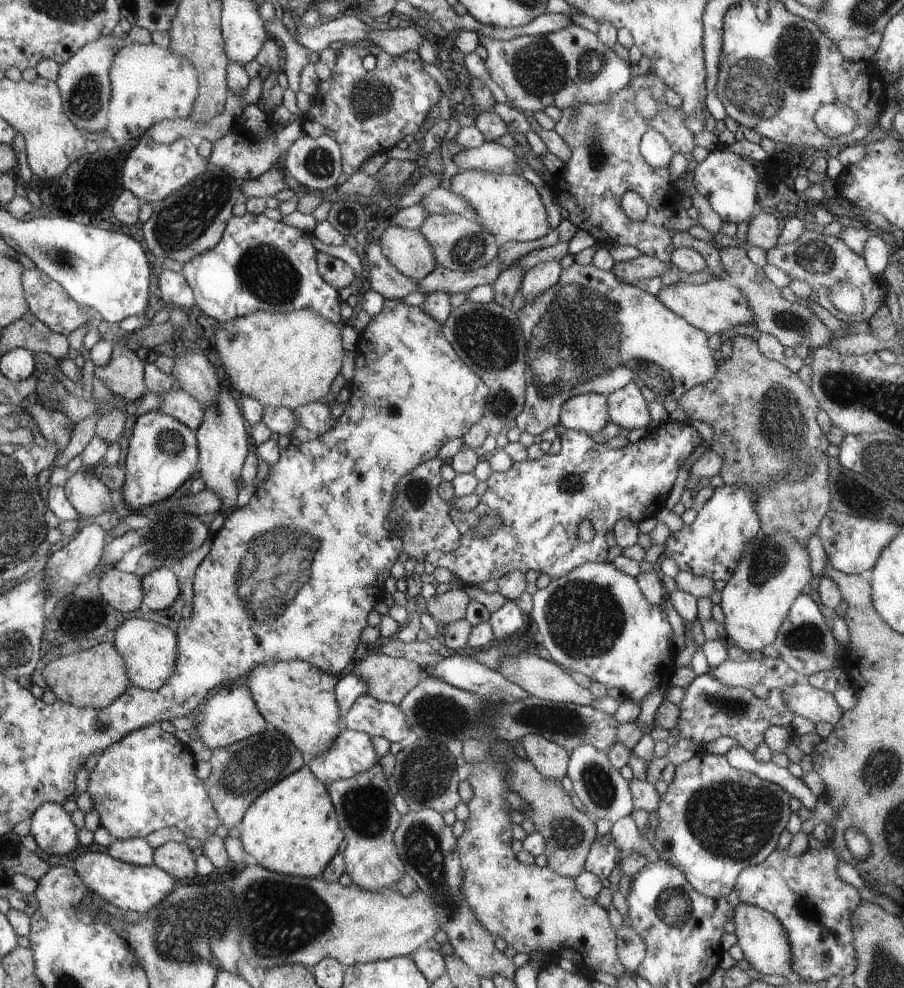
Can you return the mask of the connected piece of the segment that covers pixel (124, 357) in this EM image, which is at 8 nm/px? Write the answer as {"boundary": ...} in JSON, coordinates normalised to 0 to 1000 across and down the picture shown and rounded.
{"boundary":[[[126,349],[119,367],[105,372],[105,382],[139,406],[156,404],[164,396],[160,392],[160,370],[146,350]]]}

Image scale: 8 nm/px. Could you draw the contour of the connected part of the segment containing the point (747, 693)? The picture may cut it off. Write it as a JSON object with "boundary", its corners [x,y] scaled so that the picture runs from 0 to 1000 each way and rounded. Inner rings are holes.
{"boundary":[[[772,683],[759,696],[751,712],[752,725],[748,737],[752,746],[775,755],[795,745],[808,745],[829,762],[846,751],[845,742],[854,735],[873,736],[881,725],[865,709],[865,700],[851,700],[847,707],[836,705],[830,696],[803,694],[788,683]]]}

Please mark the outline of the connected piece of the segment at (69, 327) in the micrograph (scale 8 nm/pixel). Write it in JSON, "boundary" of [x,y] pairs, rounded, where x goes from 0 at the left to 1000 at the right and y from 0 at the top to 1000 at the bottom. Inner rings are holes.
{"boundary":[[[27,272],[24,284],[32,315],[55,334],[75,340],[98,326],[100,319],[91,315],[91,310],[44,272]]]}

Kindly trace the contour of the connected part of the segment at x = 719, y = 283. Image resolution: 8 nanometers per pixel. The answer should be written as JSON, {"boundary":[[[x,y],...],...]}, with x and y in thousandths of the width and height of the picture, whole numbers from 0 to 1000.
{"boundary":[[[791,282],[774,288],[750,283],[746,287],[732,289],[726,300],[748,320],[757,322],[761,328],[769,330],[772,334],[778,334],[782,339],[790,337],[798,339],[803,334],[811,334],[814,330],[834,328],[834,317],[826,301],[803,282]]]}

